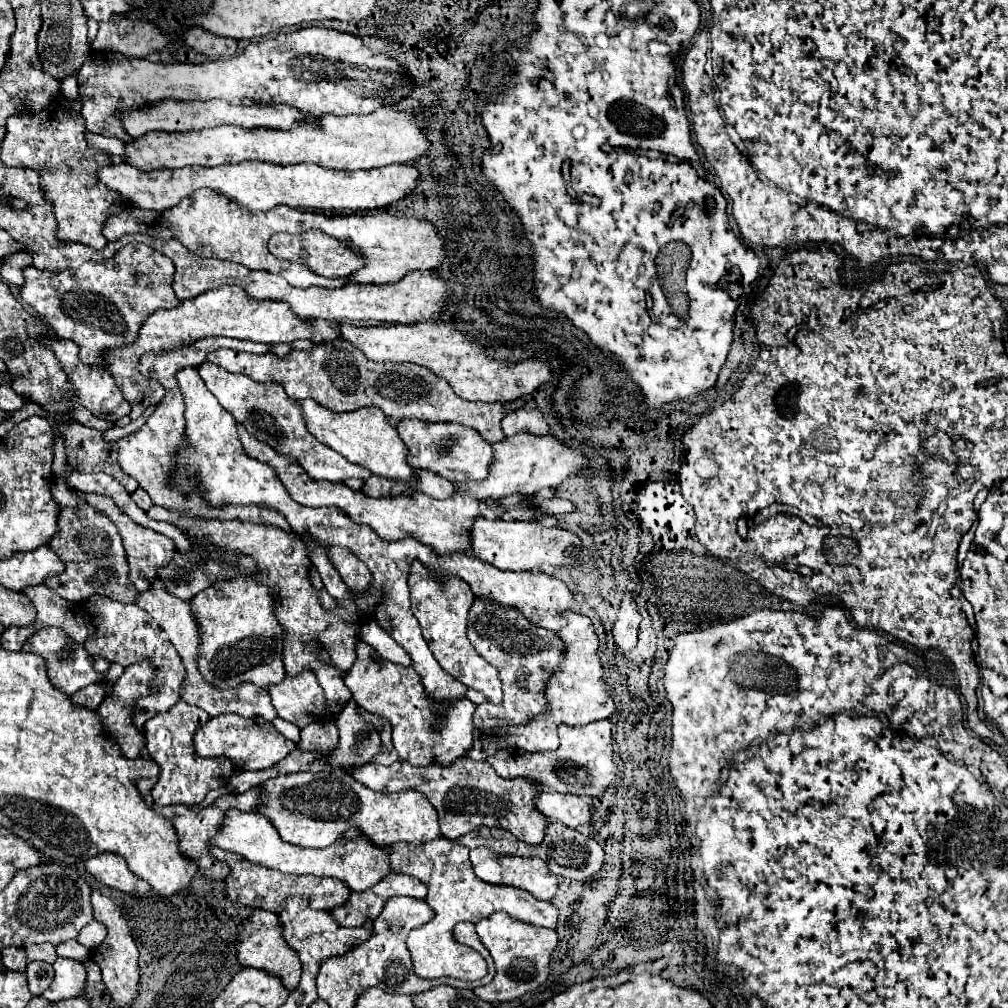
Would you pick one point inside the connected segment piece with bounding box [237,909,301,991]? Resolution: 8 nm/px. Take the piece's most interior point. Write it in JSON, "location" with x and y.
{"location":[262,945]}

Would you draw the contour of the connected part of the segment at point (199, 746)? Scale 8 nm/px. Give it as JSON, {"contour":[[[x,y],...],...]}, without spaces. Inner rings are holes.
{"contour":[[[225,713],[219,717],[209,719],[201,729],[195,733],[195,749],[201,757],[229,757],[237,769],[243,771],[259,771],[275,765],[283,757],[287,757],[293,749],[295,743],[287,741],[275,727],[273,723],[265,719],[245,719],[235,713]]]}

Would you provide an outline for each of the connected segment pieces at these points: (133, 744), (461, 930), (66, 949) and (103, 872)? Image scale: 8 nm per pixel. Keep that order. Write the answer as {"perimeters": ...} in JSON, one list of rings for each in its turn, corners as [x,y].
{"perimeters":[[[[139,661],[139,663],[133,663],[133,665],[125,667],[125,673],[113,685],[113,693],[97,709],[97,713],[99,713],[99,717],[101,717],[109,736],[117,739],[117,743],[123,747],[125,755],[131,757],[131,759],[139,757],[143,747],[145,747],[145,733],[133,725],[135,701],[137,701],[137,697],[145,697],[145,695],[157,693],[157,681],[155,679],[157,679],[155,667],[149,661]]],[[[458,923],[458,925],[454,927],[453,934],[459,943],[463,943],[463,945],[467,945],[467,947],[477,951],[488,964],[488,974],[482,980],[480,980],[480,982],[474,982],[473,984],[470,984],[471,989],[481,984],[486,985],[490,983],[495,975],[494,961],[488,950],[483,947],[481,939],[477,937],[477,933],[475,933],[475,925],[473,925],[473,923]]],[[[75,939],[65,941],[65,943],[57,945],[55,949],[57,949],[57,955],[61,955],[61,957],[71,957],[71,959],[77,959],[77,961],[83,961],[83,963],[89,959],[89,949],[79,945]]],[[[103,853],[93,859],[85,861],[87,873],[91,873],[99,883],[117,889],[127,894],[143,894],[149,891],[149,885],[141,881],[139,877],[133,877],[129,873],[129,867],[125,865],[125,859],[115,853]]]]}

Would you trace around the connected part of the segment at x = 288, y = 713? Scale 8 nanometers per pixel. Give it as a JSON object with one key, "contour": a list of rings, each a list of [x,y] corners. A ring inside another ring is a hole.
{"contour":[[[303,669],[293,677],[287,675],[281,683],[269,685],[267,693],[277,717],[297,725],[299,729],[325,719],[325,695],[313,669]]]}

